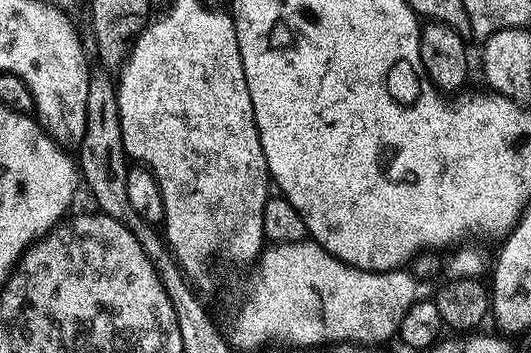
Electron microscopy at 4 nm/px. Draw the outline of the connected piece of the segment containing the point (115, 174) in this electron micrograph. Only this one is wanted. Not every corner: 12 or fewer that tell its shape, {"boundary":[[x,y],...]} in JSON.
{"boundary":[[88,77],[76,153],[97,210],[132,233],[145,219],[127,196],[128,158],[115,84]]}

